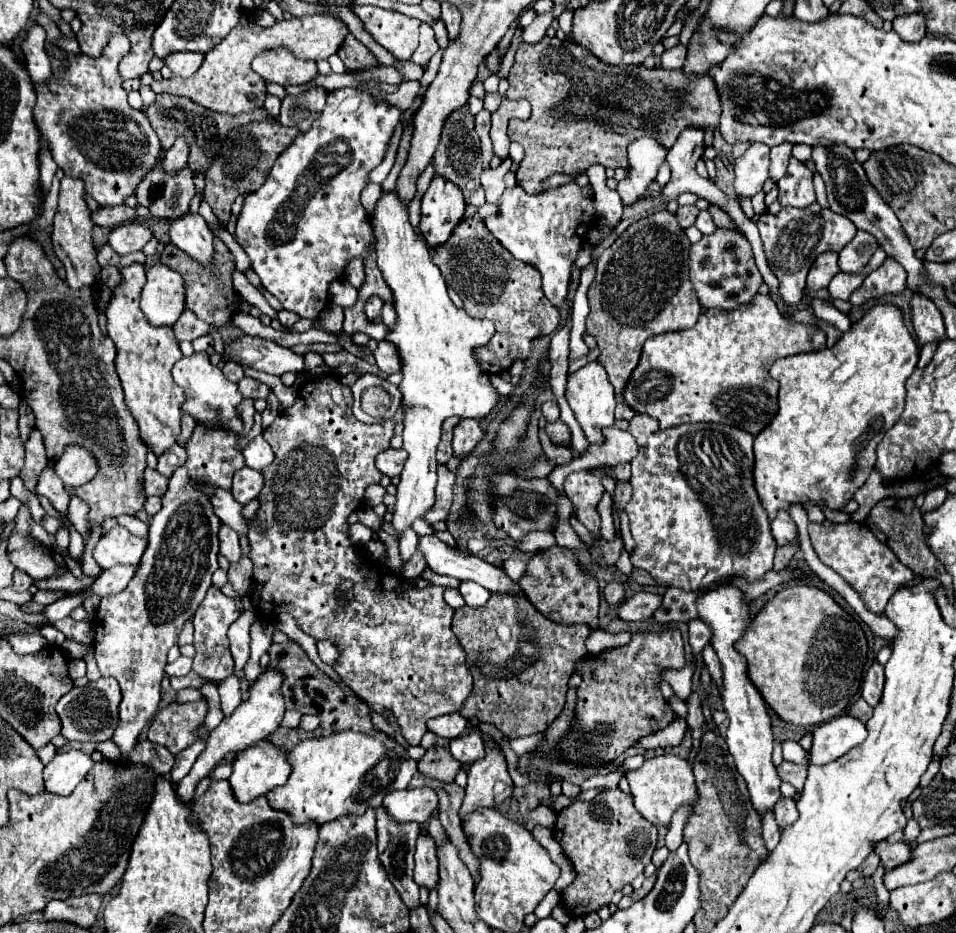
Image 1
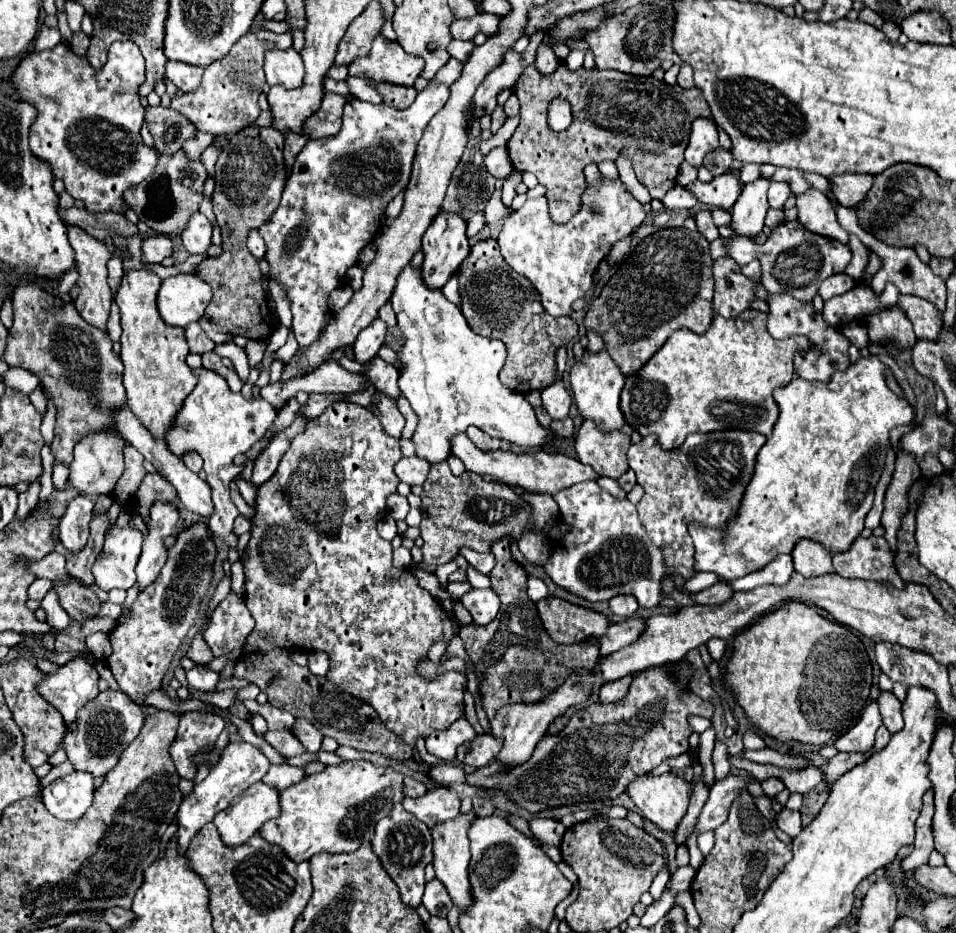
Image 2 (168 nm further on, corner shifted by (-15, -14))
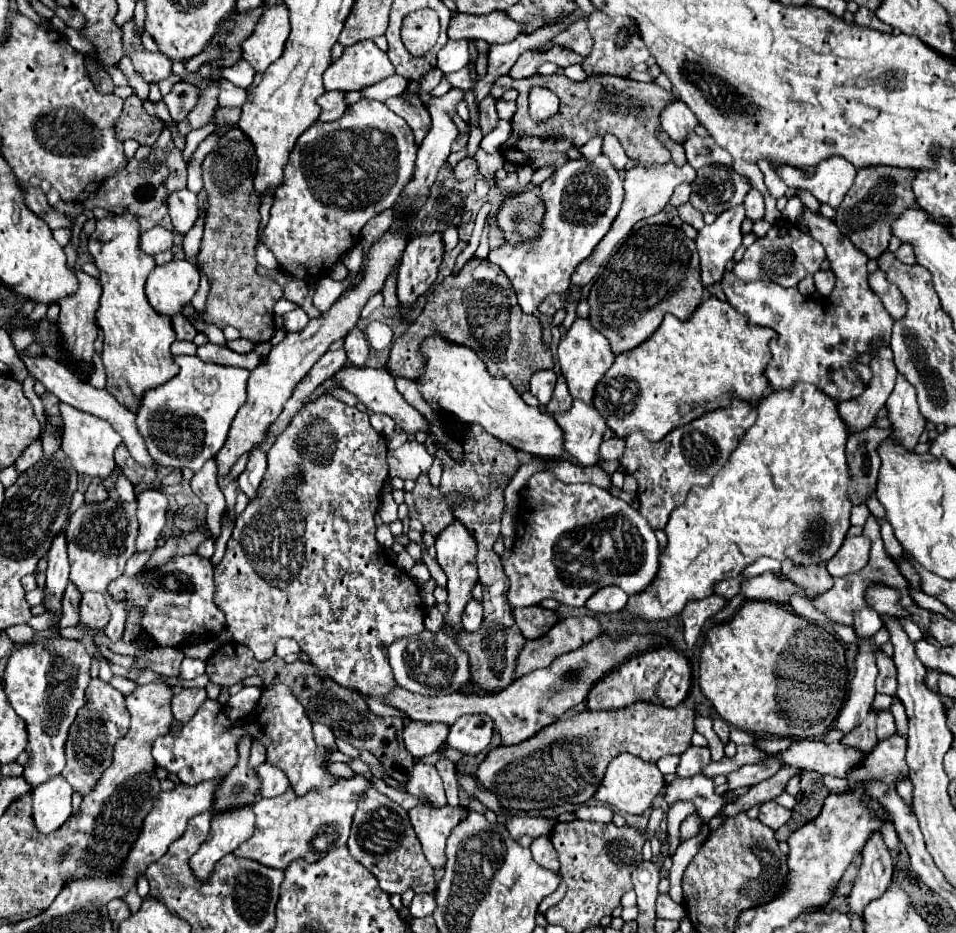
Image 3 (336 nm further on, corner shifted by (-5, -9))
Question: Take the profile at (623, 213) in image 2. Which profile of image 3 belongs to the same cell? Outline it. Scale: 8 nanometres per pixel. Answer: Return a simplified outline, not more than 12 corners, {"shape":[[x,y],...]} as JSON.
{"shape":[[605,155],[539,185],[539,237],[487,257],[519,307],[569,287],[623,203]]}

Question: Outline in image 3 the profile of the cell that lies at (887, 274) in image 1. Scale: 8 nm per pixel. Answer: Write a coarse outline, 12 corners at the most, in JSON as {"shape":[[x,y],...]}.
{"shape":[[889,347],[871,351],[873,379],[837,407],[849,433],[873,427],[893,391]]}

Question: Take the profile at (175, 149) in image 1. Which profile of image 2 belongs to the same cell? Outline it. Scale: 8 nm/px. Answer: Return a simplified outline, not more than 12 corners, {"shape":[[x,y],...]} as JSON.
{"shape":[[199,132],[185,140],[183,152],[191,160],[199,160],[211,142],[211,134]]}

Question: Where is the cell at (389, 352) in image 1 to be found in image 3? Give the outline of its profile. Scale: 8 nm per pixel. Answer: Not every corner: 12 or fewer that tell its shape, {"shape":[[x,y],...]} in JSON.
{"shape":[[353,327],[343,339],[347,359],[363,367],[369,357],[365,335]]}

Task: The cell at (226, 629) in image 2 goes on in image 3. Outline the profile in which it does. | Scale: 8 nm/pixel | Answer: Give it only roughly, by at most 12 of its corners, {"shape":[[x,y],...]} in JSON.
{"shape":[[197,553],[109,585],[165,647],[225,629]]}

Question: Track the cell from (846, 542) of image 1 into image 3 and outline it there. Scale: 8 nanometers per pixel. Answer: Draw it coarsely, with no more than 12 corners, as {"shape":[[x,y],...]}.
{"shape":[[845,537],[827,561],[833,577],[857,573],[867,565],[871,539]]}

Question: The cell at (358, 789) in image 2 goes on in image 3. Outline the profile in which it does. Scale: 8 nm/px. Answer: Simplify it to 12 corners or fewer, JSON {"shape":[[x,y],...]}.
{"shape":[[371,783],[253,805],[255,831],[233,855],[273,869],[347,843]]}

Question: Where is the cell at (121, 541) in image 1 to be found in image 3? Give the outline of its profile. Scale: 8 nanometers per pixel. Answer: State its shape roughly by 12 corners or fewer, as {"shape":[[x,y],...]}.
{"shape":[[135,501],[83,503],[65,529],[69,581],[105,593],[139,531]]}

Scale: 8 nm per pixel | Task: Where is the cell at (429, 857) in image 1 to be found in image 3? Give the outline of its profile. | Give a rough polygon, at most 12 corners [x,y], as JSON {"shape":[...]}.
{"shape":[[415,895],[411,917],[427,917],[437,907],[433,895]]}

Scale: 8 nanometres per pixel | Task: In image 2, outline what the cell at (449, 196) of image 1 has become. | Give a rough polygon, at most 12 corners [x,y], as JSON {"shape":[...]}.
{"shape":[[439,212],[423,236],[427,286],[469,254],[467,220]]}

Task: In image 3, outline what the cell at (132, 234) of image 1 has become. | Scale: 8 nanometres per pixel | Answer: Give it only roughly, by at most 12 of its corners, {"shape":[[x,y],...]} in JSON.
{"shape":[[161,225],[141,235],[141,249],[157,255],[171,249],[173,233]]}

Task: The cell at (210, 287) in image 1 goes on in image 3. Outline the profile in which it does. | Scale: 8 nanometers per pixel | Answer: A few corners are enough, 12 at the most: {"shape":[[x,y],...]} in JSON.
{"shape":[[237,127],[203,161],[203,321],[273,337],[257,273],[255,151]]}

